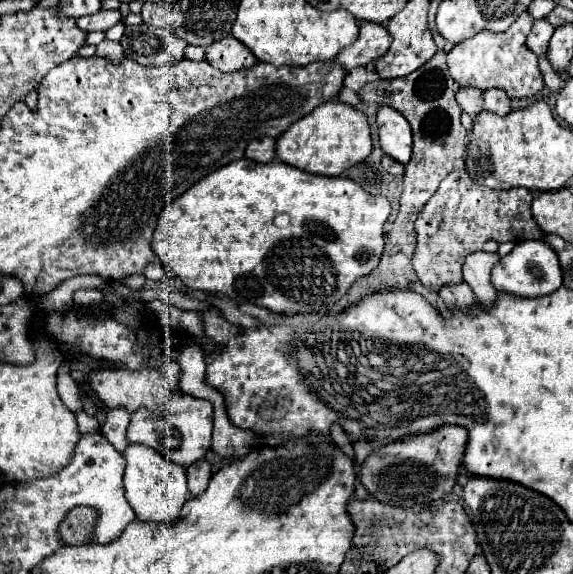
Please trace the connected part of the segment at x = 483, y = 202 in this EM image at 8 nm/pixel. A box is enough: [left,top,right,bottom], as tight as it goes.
[413,168,545,292]

